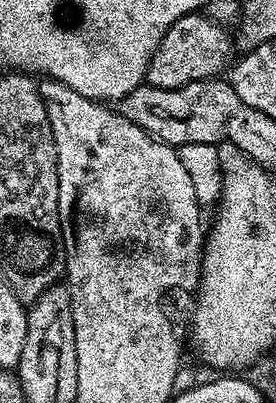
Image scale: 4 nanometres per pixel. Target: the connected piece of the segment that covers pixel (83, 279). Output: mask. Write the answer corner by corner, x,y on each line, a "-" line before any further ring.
44,77
38,81
37,89
45,104
57,148
58,206
64,233
65,285
68,291
91,292
72,288
97,288
127,268
143,270
145,290
166,297
173,290
194,293
202,270
205,226
203,230
203,210
177,150
152,137
108,105
81,96
63,81

